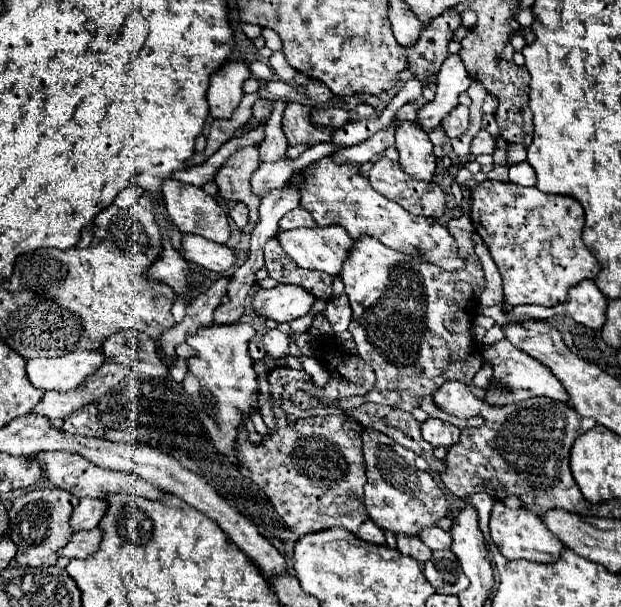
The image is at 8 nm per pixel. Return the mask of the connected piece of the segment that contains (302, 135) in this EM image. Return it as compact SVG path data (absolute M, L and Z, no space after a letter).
M287 103L283 113L283 131L289 139L289 145L305 143L307 147L313 147L317 143L327 143L331 139L333 129L313 127L313 123L309 123L309 111L313 111L311 105Z

